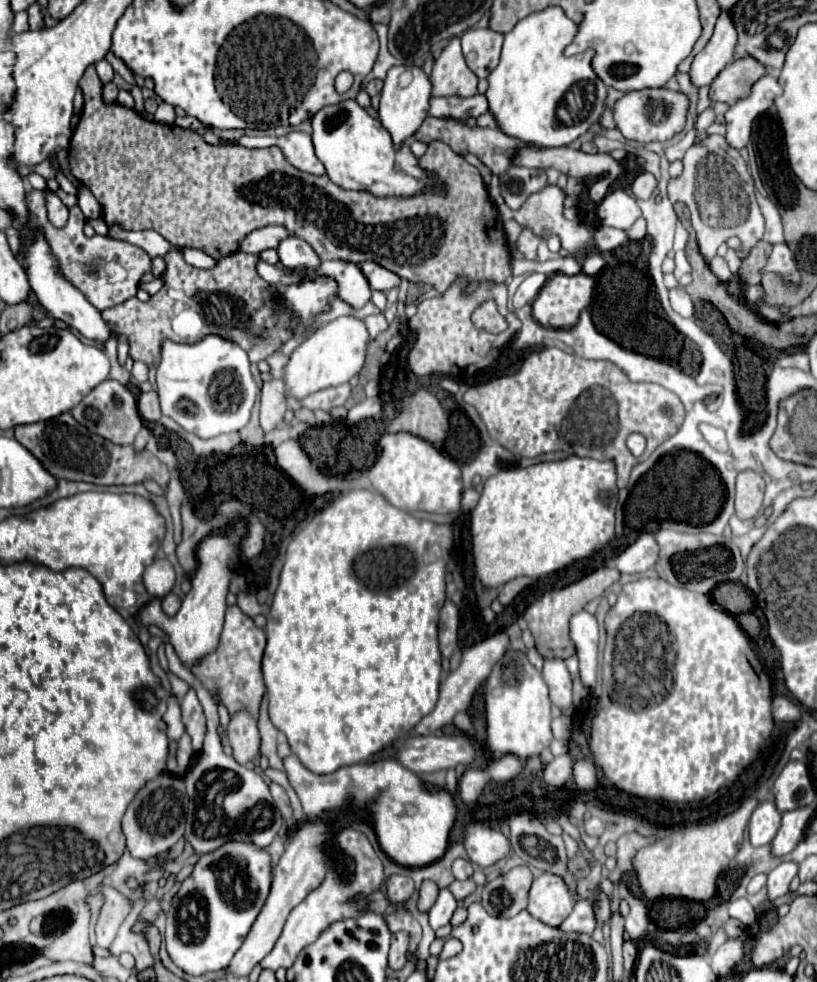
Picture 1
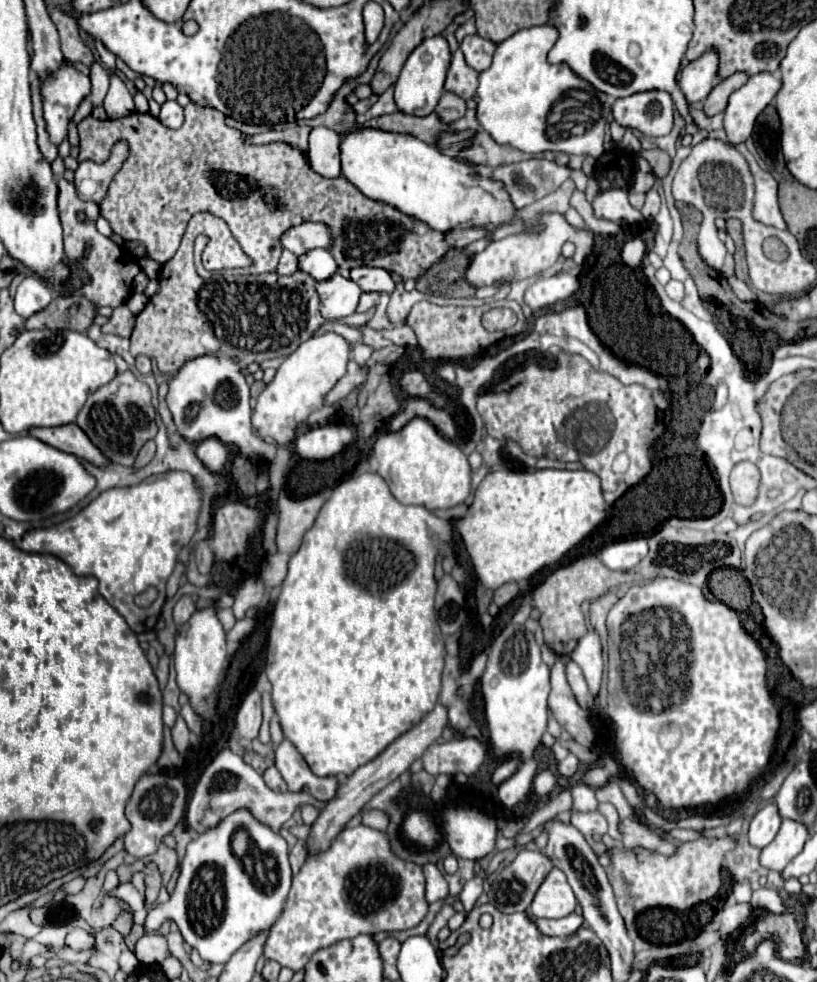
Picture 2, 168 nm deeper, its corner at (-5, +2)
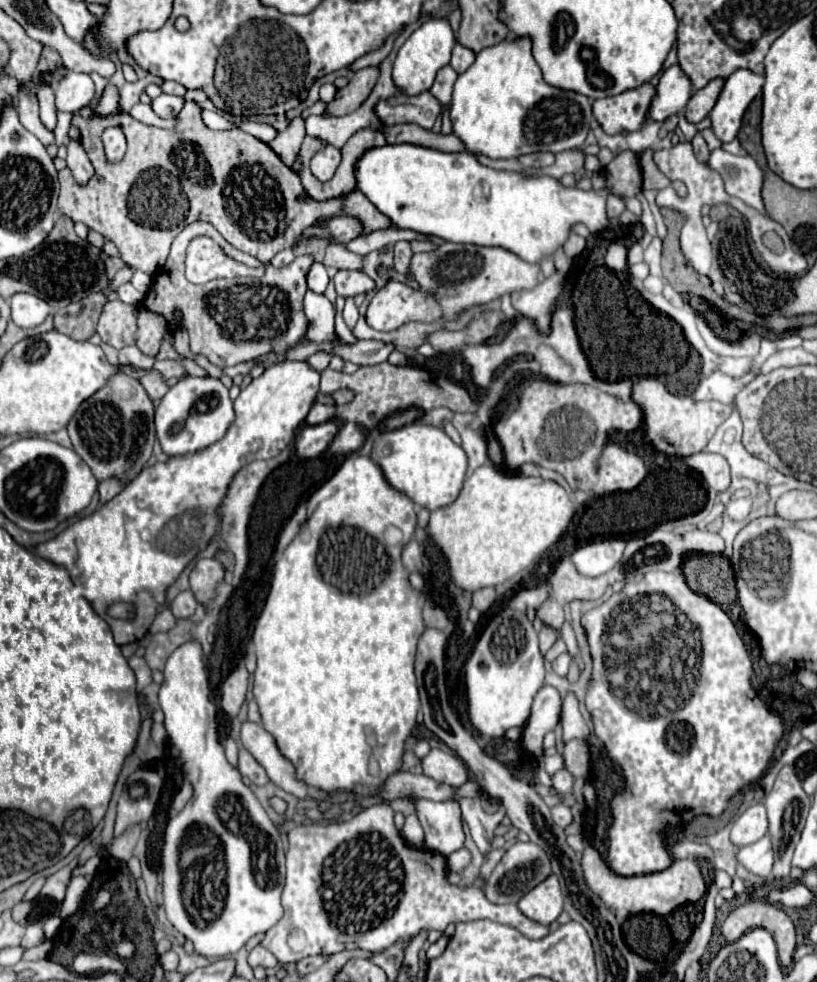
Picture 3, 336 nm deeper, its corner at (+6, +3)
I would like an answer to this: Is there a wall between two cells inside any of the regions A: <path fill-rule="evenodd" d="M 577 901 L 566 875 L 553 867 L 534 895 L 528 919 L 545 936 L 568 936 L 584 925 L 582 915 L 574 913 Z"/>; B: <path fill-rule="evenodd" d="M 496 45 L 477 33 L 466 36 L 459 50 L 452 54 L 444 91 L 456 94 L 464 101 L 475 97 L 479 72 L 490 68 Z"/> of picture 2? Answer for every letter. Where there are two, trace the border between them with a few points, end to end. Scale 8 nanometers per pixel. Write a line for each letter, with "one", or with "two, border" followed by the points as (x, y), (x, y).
A: two, border (528, 912), (540, 918), (556, 918), (573, 913)
B: two, border (459, 48), (464, 60), (478, 72)

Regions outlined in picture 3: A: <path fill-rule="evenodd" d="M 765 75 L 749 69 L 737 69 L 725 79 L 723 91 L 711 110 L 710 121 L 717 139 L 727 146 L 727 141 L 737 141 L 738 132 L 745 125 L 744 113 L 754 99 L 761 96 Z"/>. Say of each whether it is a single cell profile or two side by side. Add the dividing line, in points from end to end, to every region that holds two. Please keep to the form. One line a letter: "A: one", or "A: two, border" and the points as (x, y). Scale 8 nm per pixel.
A: one

